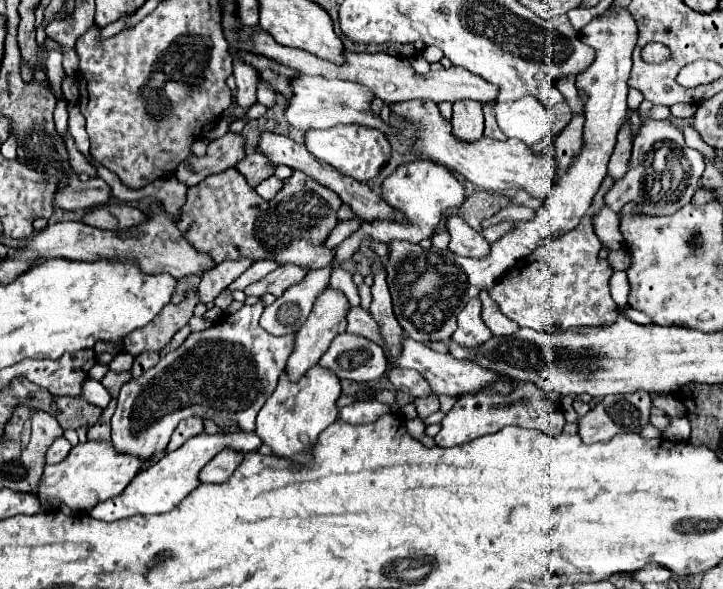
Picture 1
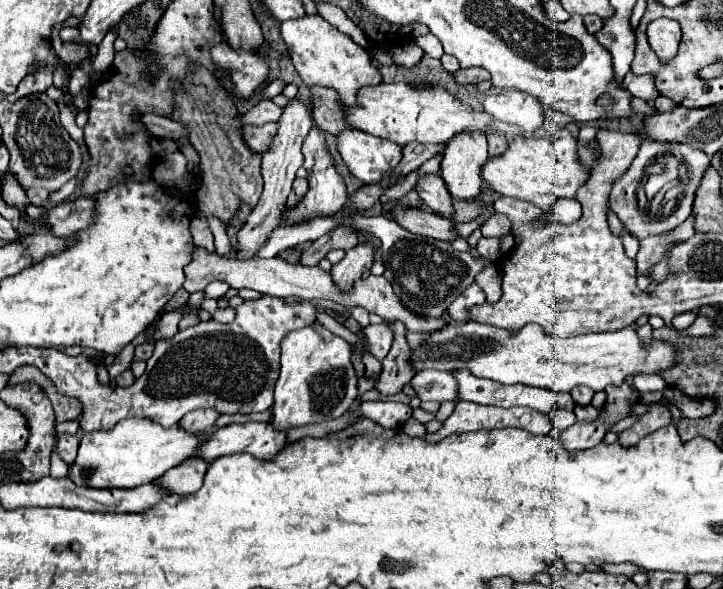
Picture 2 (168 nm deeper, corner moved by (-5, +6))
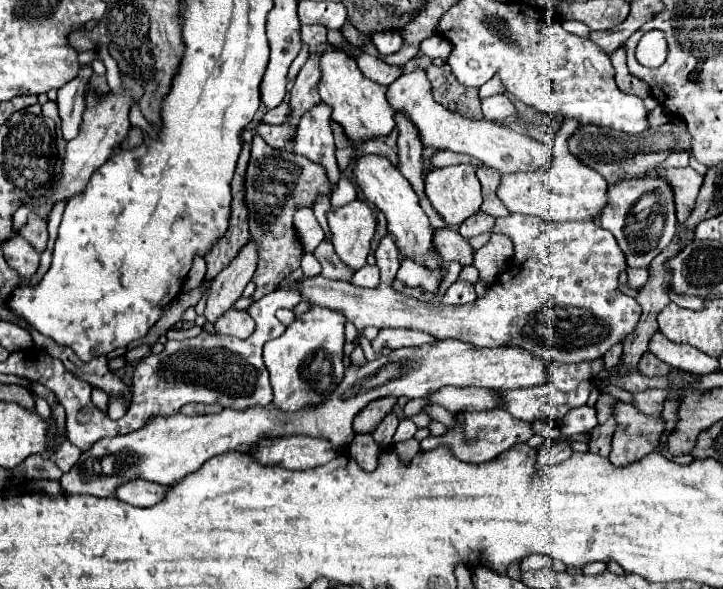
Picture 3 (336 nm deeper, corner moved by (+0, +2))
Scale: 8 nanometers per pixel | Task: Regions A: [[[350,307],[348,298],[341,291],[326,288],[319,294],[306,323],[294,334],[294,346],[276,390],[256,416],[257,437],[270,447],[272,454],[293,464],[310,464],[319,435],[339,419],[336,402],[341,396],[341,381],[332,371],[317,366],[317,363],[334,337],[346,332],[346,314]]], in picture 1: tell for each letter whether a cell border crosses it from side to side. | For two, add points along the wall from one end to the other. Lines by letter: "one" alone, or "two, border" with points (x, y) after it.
A: two, border (316, 366), (312, 366), (296, 381), (283, 374)

